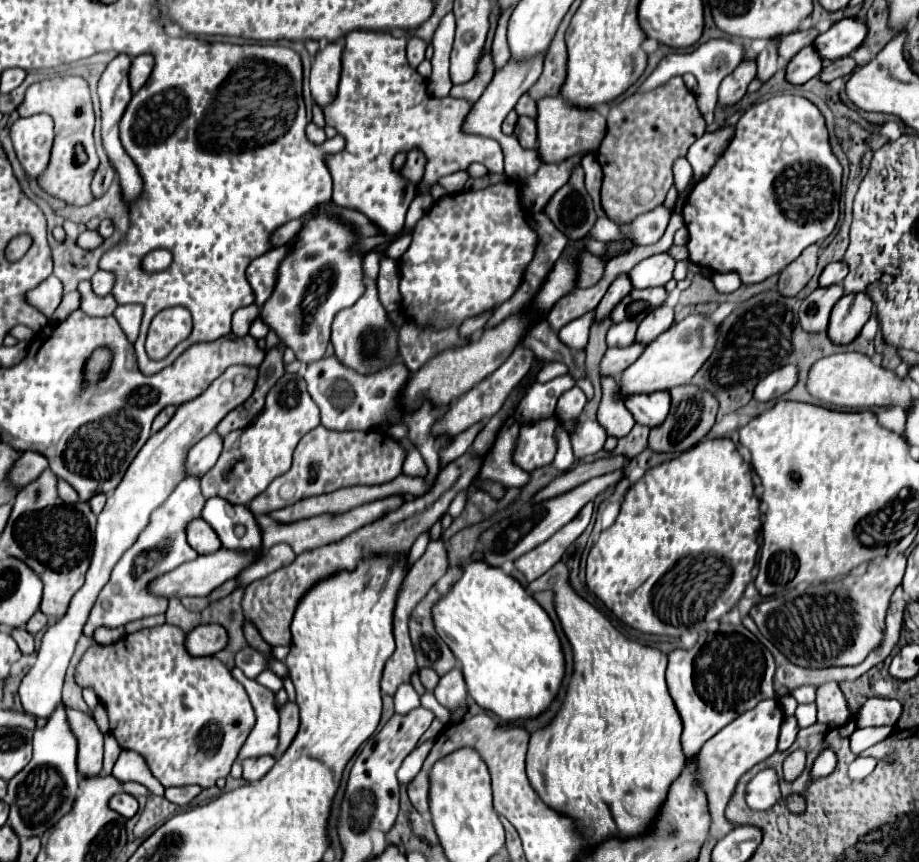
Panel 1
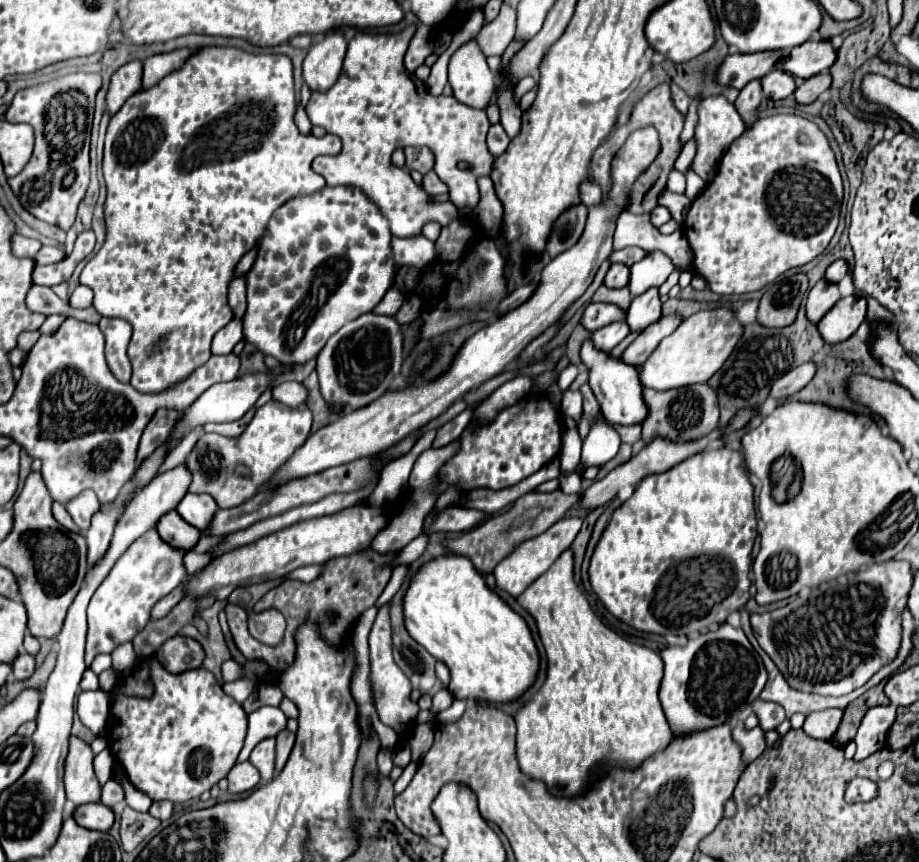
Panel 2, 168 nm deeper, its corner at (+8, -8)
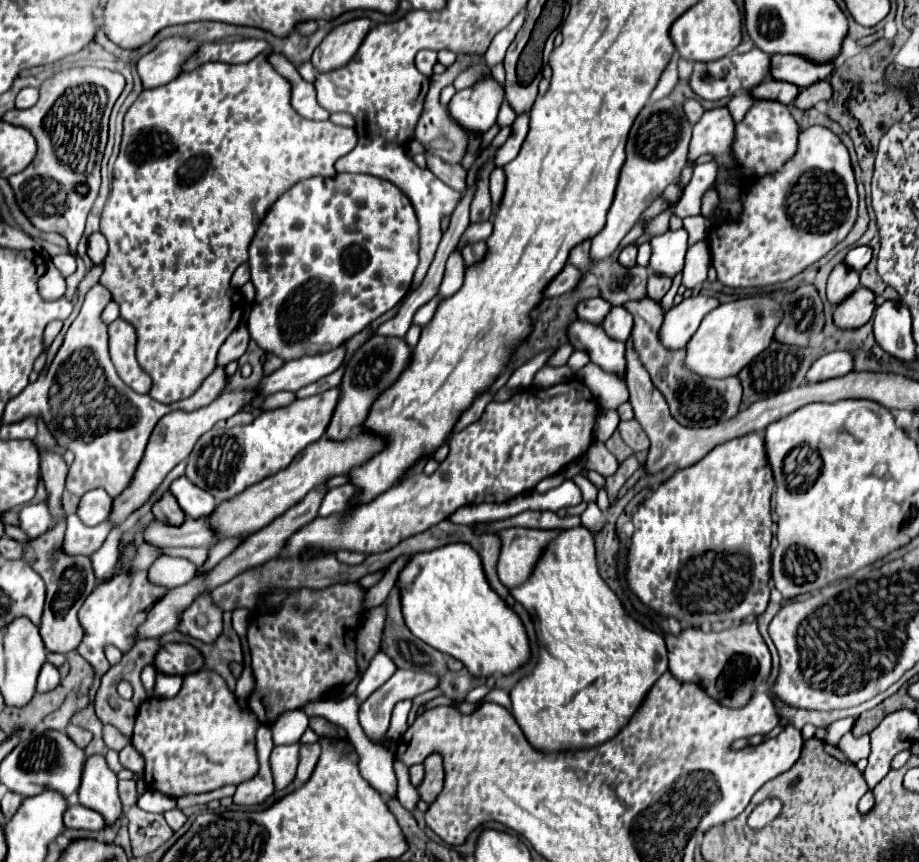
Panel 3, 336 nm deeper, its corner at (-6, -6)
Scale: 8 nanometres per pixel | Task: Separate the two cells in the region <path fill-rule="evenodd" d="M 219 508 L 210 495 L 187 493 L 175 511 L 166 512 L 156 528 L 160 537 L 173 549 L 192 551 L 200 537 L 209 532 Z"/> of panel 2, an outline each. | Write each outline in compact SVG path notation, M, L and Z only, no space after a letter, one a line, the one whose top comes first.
M187 493L176 507L178 514L190 523L191 527L196 527L202 534L209 532L213 524L214 514L217 514L219 508L210 495Z
M177 511L166 512L156 524L156 528L160 537L182 554L192 551L200 537L204 535L199 529L191 527L190 523L184 521Z

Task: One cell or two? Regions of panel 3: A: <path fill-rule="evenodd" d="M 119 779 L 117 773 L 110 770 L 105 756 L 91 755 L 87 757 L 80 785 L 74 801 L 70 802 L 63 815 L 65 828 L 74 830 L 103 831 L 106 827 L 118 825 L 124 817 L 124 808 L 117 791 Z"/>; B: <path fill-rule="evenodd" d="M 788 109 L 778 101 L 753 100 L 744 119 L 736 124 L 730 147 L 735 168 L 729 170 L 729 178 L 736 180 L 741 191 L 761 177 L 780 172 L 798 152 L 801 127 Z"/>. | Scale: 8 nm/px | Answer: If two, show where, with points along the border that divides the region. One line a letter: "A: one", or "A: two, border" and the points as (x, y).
A: two, border (75, 800), (81, 805), (95, 810), (106, 826)
B: one

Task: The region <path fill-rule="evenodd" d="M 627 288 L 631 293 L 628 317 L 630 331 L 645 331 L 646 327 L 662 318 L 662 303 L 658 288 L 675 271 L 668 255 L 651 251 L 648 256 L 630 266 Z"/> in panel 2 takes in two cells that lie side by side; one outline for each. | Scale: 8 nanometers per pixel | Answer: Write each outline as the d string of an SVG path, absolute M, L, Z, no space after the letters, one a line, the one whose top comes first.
M651 251L648 256L630 266L630 278L627 288L631 298L643 295L651 287L659 288L675 271L675 266L668 255L660 251Z
M651 287L643 295L631 298L628 317L625 319L630 331L645 331L646 327L662 318L662 303L658 288Z

